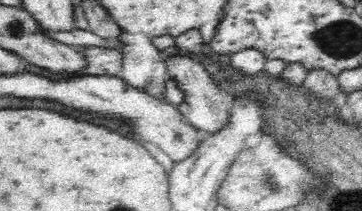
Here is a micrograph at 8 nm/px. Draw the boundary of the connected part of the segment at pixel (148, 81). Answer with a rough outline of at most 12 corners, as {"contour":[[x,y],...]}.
{"contour":[[122,31],[121,77],[160,96],[168,77],[162,51],[146,33]]}

